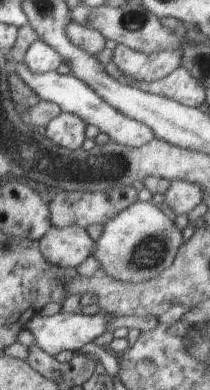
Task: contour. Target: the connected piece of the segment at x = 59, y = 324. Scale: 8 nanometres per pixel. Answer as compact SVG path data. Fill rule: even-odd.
M103 310L94 315L63 311L50 317L36 314L26 328L35 336L36 345L51 356L63 350L76 354L83 345L103 335L113 317Z

